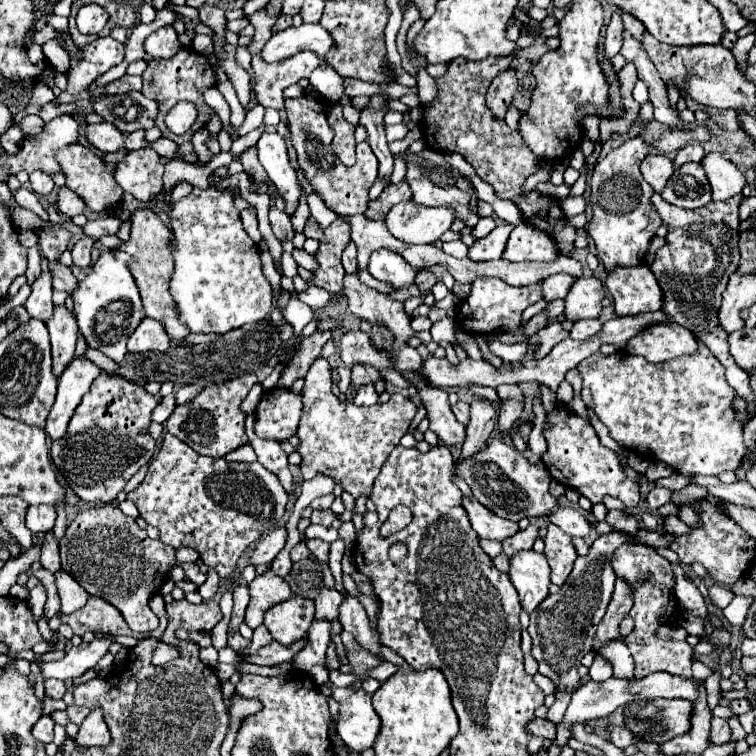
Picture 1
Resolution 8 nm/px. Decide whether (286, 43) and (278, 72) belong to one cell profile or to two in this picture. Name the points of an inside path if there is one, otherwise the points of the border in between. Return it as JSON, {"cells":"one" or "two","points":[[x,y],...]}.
{"cells":"two","points":[[260,52],[261,59],[267,63],[280,62],[280,60],[285,60],[304,50],[317,52],[319,57],[324,58]]}

